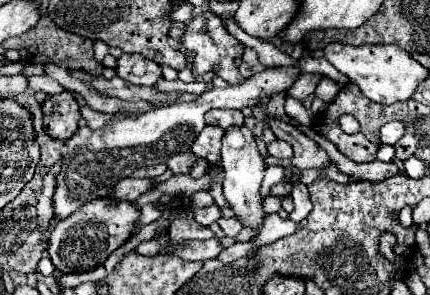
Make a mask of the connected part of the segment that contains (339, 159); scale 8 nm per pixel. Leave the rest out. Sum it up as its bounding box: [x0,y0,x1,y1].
[313,134,397,182]

